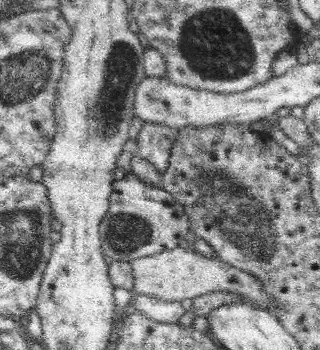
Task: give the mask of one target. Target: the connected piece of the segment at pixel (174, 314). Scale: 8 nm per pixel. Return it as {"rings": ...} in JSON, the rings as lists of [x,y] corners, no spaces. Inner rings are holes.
{"rings":[[[135,293],[133,298],[133,309],[145,314],[147,318],[164,324],[178,324],[181,316],[186,314],[181,302],[167,302],[157,297],[147,297]]]}

